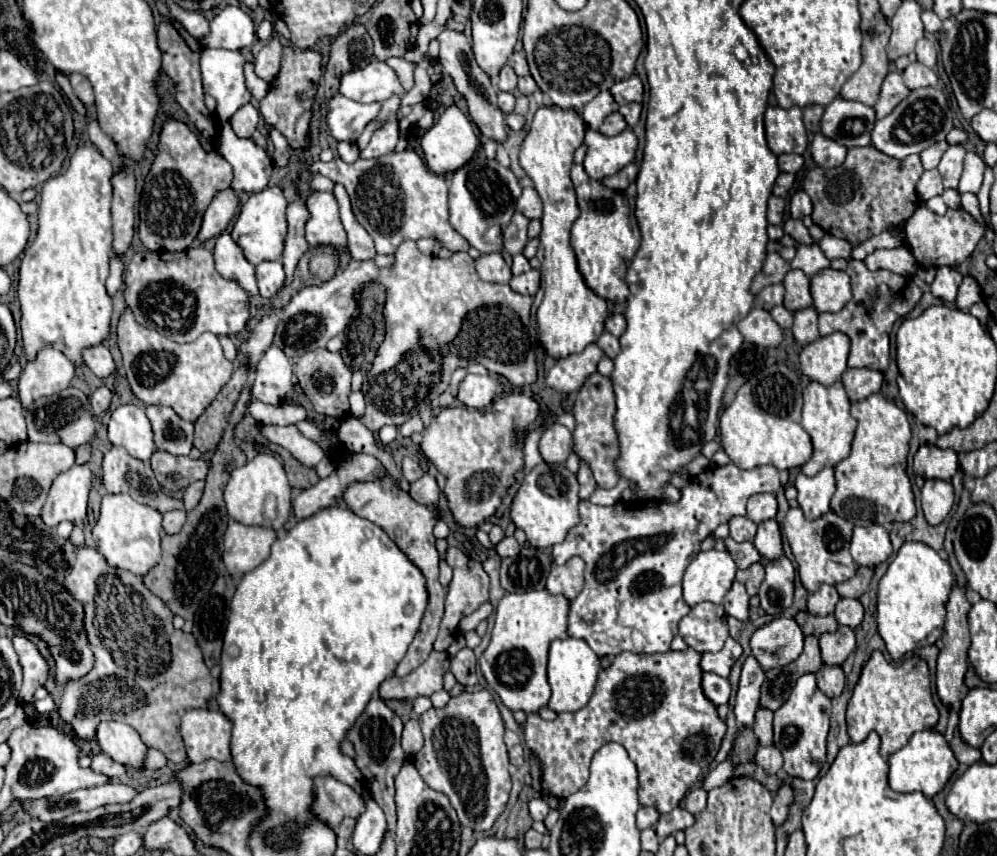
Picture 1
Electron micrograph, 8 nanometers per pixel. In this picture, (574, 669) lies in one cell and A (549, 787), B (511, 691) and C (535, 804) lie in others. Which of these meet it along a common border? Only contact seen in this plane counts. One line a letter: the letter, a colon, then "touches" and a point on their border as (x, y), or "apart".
A: touches (588, 700)
B: touches (546, 667)
C: apart

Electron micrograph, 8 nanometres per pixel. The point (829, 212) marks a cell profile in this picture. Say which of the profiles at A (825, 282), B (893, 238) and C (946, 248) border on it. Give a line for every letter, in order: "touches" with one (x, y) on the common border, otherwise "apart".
A: apart
B: touches (874, 234)
C: touches (910, 217)

